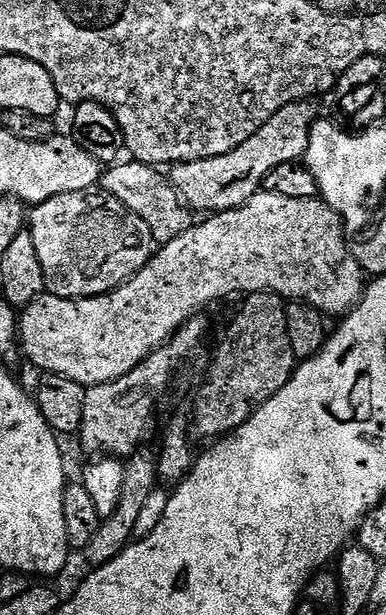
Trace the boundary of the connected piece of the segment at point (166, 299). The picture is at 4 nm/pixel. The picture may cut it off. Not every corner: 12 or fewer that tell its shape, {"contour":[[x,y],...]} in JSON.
{"contour":[[260,191],[100,297],[44,292],[21,349],[73,383],[129,375],[218,297],[325,315],[365,274],[343,219]]}

